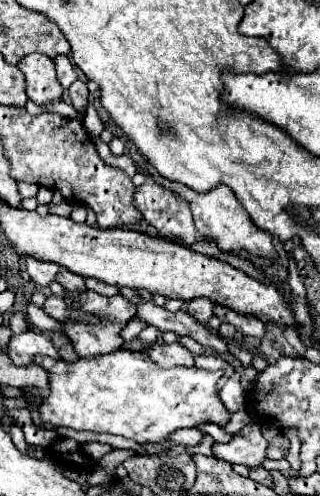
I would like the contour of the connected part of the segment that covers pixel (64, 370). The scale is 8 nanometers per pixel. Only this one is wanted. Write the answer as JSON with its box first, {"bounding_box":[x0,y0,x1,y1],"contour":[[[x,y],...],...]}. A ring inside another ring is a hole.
{"bounding_box":[33,349,229,443],"contour":[[[119,349],[115,353],[91,359],[77,359],[75,363],[41,357],[41,355],[37,355],[33,361],[35,365],[49,371],[49,391],[51,391],[49,397],[41,401],[37,411],[43,423],[51,423],[55,427],[111,433],[133,439],[137,443],[147,443],[147,441],[161,443],[169,437],[169,433],[181,427],[197,427],[201,423],[217,423],[223,427],[229,423],[229,413],[215,391],[215,385],[223,375],[223,371],[207,371],[197,367],[163,369],[157,367],[157,363],[153,363],[145,353],[129,349]]]}

